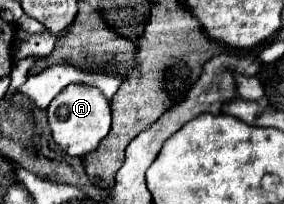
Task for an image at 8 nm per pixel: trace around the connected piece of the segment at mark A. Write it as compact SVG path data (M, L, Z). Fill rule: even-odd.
M73 83L61 91L47 109L47 119L53 131L55 143L73 157L83 157L101 143L101 139L111 129L111 103L97 89L83 83Z

